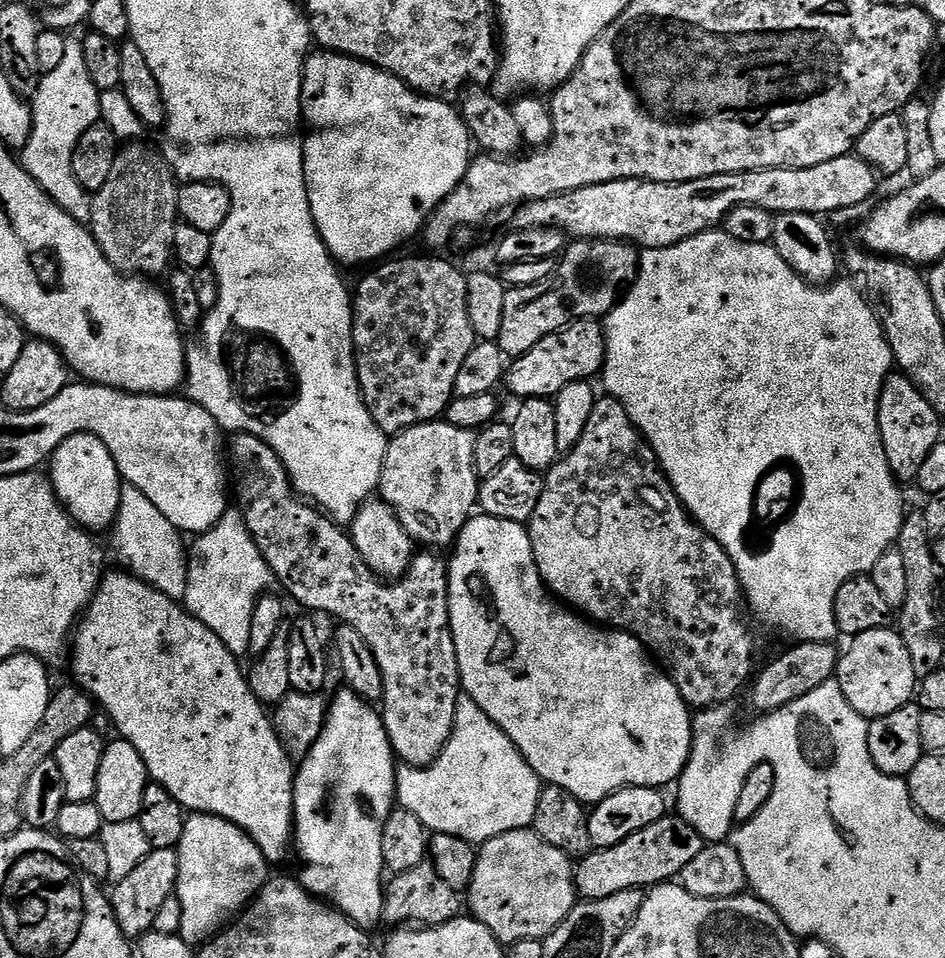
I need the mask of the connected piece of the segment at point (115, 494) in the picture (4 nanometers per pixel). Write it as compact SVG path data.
M81 432L78 436L66 438L52 455L51 468L50 479L56 497L81 528L96 533L115 525L116 515L120 512L122 481L114 458L110 458L110 450L106 450L98 437Z

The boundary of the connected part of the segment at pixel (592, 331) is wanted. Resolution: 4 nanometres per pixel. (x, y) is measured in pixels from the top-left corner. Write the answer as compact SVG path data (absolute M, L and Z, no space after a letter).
M599 319L573 320L561 332L550 334L538 342L526 354L515 357L506 368L506 388L521 401L554 398L574 382L591 381L604 370L604 355L608 341L604 335L604 325Z

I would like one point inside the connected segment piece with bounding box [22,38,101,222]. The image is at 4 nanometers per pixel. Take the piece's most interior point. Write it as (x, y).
(66, 104)

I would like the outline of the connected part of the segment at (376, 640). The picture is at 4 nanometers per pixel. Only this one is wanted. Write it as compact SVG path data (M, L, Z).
M252 430L237 431L233 435L237 436L229 444L227 441L226 460L230 465L231 479L234 481L234 500L235 503L236 500L240 503L238 505L238 511L244 518L245 530L251 534L253 542L258 546L258 550L262 554L262 558L270 566L277 585L281 584L302 607L313 608L316 612L329 612L330 615L337 616L340 619L339 623L341 625L353 628L355 632L362 634L362 638L366 642L366 646L370 646L370 650L378 662L378 670L382 674L382 682L384 683L382 715L384 725L386 726L386 734L390 738L390 746L393 752L396 753L401 765L410 768L428 768L440 757L442 750L446 746L446 742L450 742L450 734L454 730L454 714L458 710L458 698L462 695L458 658L456 657L454 634L450 626L450 610L448 609L448 560L445 557L440 557L443 555L437 554L435 551L420 550L413 555L412 565L408 567L406 575L401 576L399 580L393 580L391 582L381 580L379 576L372 573L370 566L366 566L366 562L362 562L362 558L354 546L351 535L341 525L337 524L331 516L325 514L321 509L298 498L298 493L292 486L292 480L288 476L288 471L284 468L284 463L280 461L274 449L266 443L263 435L256 433L255 436L252 432L244 431Z

